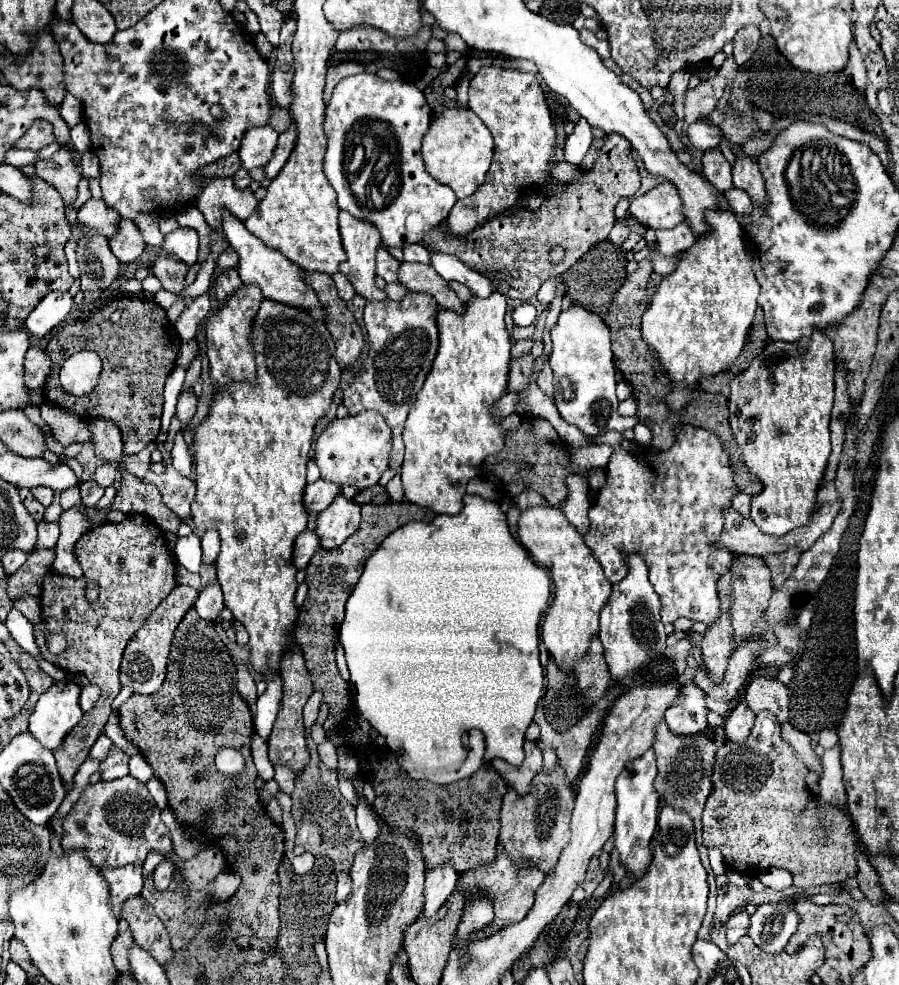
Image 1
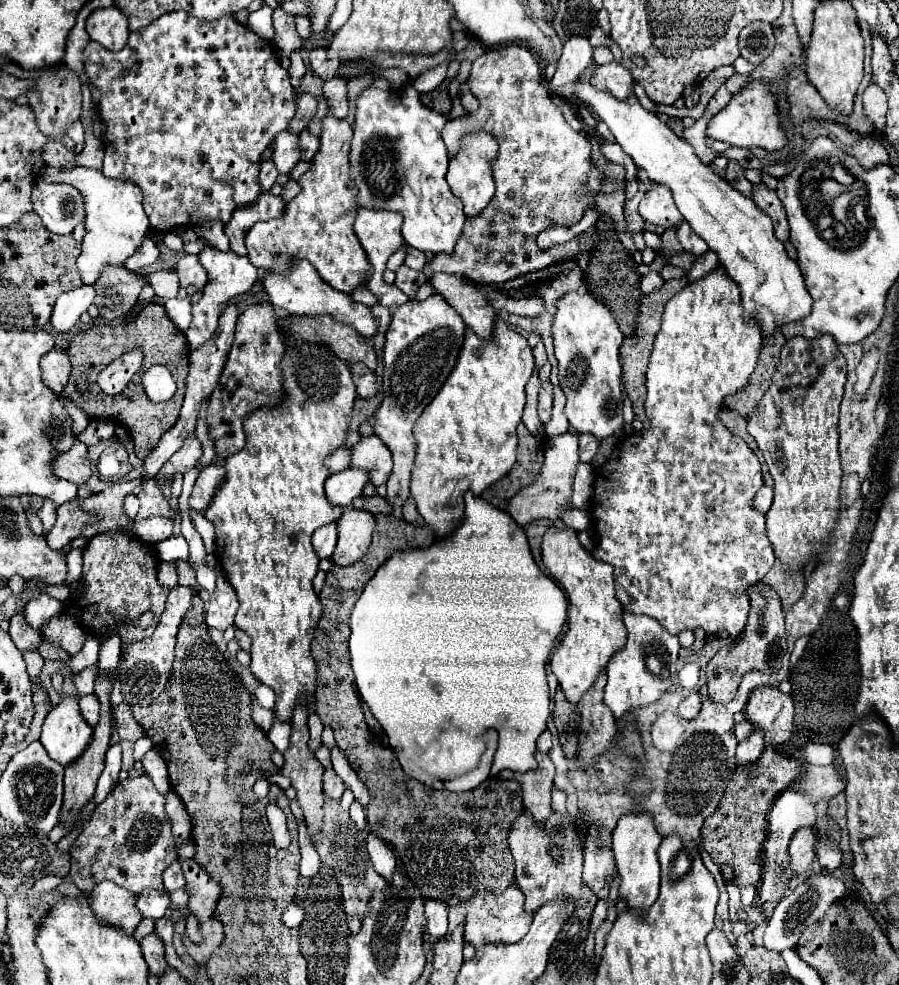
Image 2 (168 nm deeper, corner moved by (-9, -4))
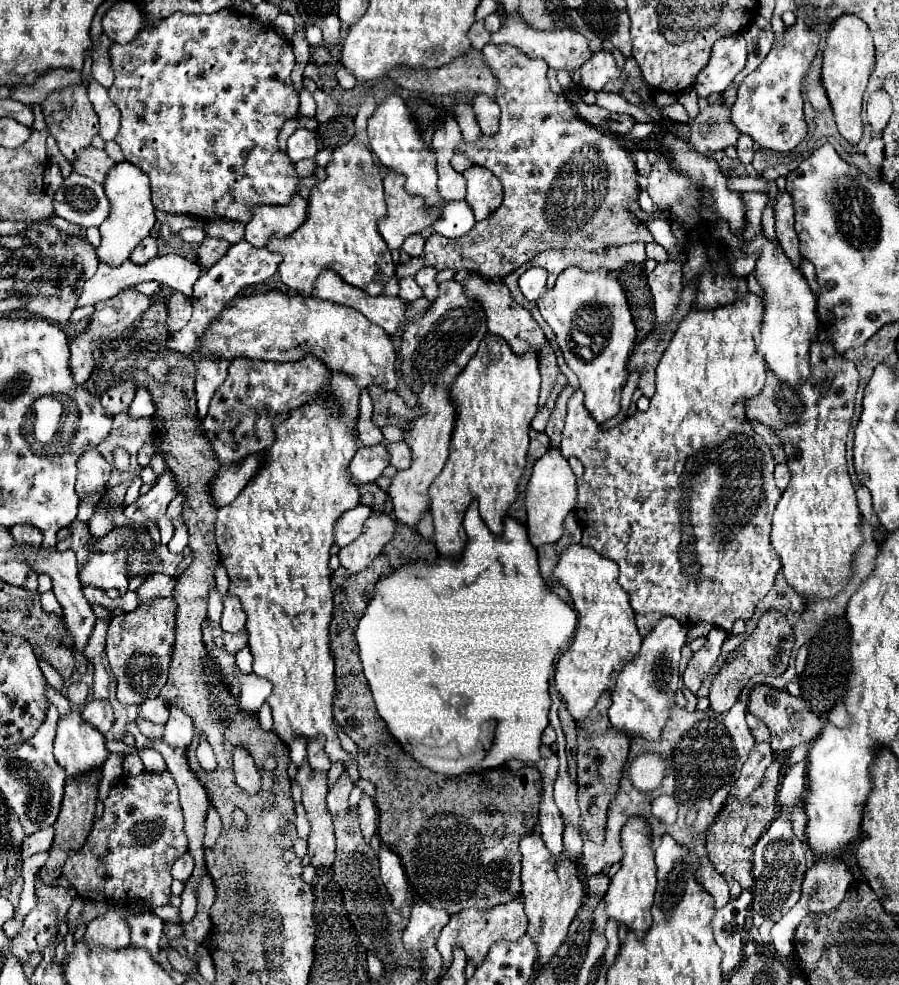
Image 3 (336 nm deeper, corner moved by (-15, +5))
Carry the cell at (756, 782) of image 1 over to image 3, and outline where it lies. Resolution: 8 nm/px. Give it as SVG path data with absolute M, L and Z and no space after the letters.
M772 763L766 771L764 781L760 783L760 787L746 799L746 801L738 801L732 799L714 819L714 823L708 829L708 837L706 837L706 849L708 849L708 859L714 865L714 869L724 875L724 877L732 877L736 879L742 889L750 889L754 879L752 879L752 851L748 851L750 847L756 845L756 841L760 839L760 835L770 827L772 819L776 819L778 809L776 809L776 793L778 793L778 781L780 781L780 763Z

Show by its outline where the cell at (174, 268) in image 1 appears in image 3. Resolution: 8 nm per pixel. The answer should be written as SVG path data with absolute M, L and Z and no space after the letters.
M206 237L206 239L202 241L200 249L198 249L198 263L200 263L200 267L202 267L204 271L210 269L216 261L220 261L220 259L226 255L228 245L230 245L230 243L224 241L224 239Z

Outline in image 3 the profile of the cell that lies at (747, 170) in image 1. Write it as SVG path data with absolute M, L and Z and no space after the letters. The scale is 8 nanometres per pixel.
M778 193L776 197L776 237L780 241L782 251L792 261L792 265L800 267L800 251L798 251L798 235L794 231L794 207L790 195Z

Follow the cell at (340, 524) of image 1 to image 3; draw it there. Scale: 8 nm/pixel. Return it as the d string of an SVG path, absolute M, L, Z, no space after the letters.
M374 511L370 519L364 523L362 535L348 547L340 549L338 555L340 555L342 567L352 575L364 571L376 559L376 555L384 549L384 545L394 537L394 533L396 533L394 521L386 513Z

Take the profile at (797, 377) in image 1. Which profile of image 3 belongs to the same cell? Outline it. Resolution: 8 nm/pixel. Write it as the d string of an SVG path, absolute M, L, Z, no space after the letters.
M822 341L812 343L810 365L812 365L810 379L806 379L798 391L798 397L802 399L804 407L802 415L798 417L798 423L786 425L784 429L776 431L788 455L786 463L792 471L792 479L774 511L772 547L780 557L786 583L792 585L792 589L806 601L820 601L820 599L834 599L834 595L842 591L844 583L848 583L852 575L854 553L864 541L860 531L862 515L856 503L856 493L846 465L846 437L852 423L854 397L858 391L858 371L852 361L846 361L842 355L834 351L832 345Z

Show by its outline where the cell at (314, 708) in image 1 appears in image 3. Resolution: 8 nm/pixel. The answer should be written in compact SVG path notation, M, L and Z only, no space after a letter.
M314 739L314 741L308 741L308 765L314 769L314 771L328 771L332 761L328 759L328 755L324 753L324 747L322 747L322 739Z

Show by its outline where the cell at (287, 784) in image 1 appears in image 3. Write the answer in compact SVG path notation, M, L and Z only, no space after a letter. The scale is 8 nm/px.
M296 805L296 829L298 829L298 837L300 839L308 839L310 823L306 819L306 811L304 811L302 805Z

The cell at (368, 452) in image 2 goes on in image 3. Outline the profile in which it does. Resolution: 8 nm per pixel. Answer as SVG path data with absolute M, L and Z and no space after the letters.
M400 441L400 443L386 443L388 451L390 451L390 463L398 469L398 471L404 471L410 467L412 463L412 451L408 447L408 443Z

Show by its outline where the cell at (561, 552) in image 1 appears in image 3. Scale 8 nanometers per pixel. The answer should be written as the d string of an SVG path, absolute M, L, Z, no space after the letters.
M570 545L552 569L552 575L568 589L578 613L576 633L570 649L558 659L554 685L572 717L580 721L586 719L600 695L614 691L616 675L622 671L624 663L638 655L642 637L634 623L628 593L618 585L618 567L612 559L604 559L584 545Z

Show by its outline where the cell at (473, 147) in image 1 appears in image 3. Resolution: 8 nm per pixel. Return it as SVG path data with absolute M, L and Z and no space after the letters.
M472 167L464 171L468 181L466 203L472 205L476 221L488 219L502 203L502 183L486 167Z

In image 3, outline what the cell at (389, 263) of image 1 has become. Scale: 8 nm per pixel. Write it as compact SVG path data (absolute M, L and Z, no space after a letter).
M424 267L424 269L420 269L418 273L416 273L416 281L418 281L418 285L424 289L424 297L428 297L430 301L434 301L436 299L436 295L438 295L438 281L436 281L436 269L434 267Z

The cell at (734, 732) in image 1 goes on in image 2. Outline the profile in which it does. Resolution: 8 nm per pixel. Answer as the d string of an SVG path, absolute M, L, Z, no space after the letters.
M752 724L752 734L738 742L738 748L736 748L736 760L740 764L750 764L750 762L756 762L758 756L762 754L764 750L764 740L762 740L762 732L758 732L758 726Z

